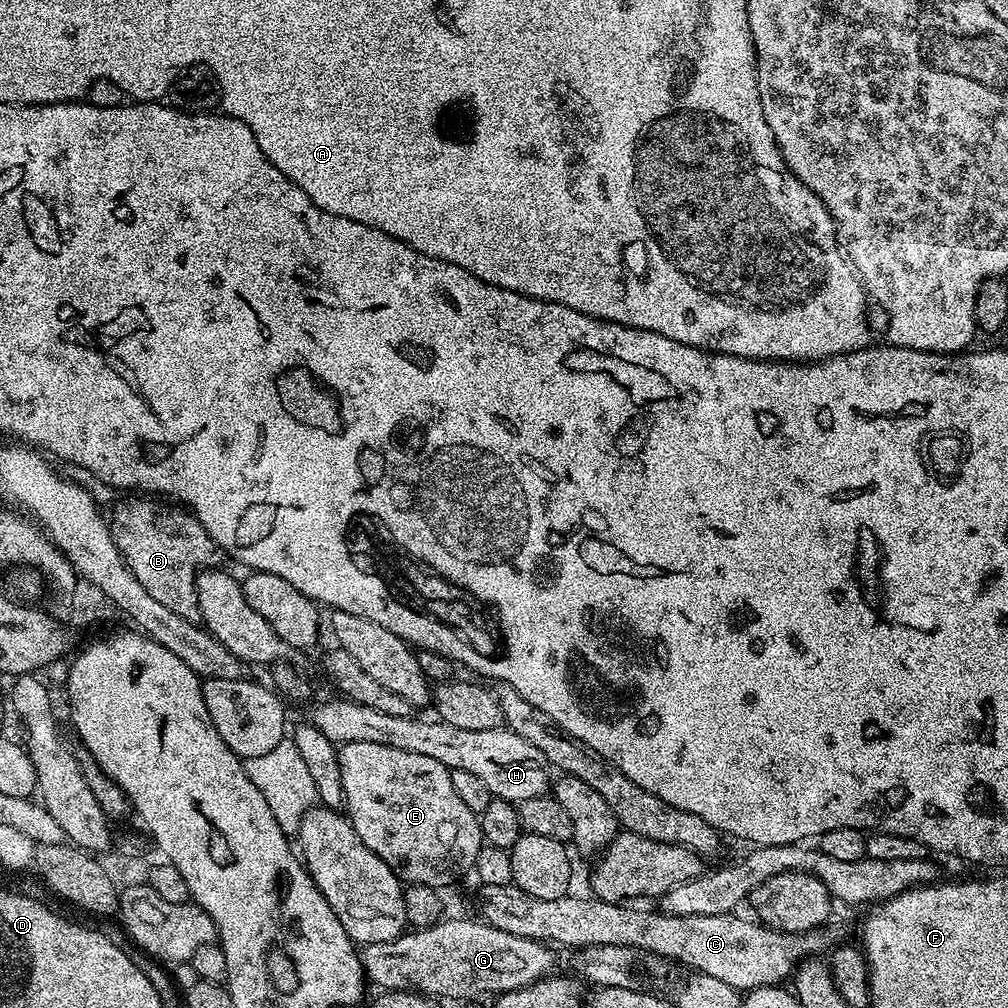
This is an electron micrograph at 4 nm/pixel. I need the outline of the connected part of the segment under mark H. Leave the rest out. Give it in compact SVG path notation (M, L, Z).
M339 699L324 700L321 704L313 703L307 709L307 719L311 724L322 730L322 734L326 734L326 738L330 738L337 746L350 742L378 742L378 746L394 746L394 750L426 754L426 758L435 758L449 770L466 770L482 778L492 797L497 800L519 802L526 798L547 796L553 787L554 772L546 754L542 754L542 750L537 750L535 746L530 746L526 738L518 738L518 734L514 734L506 726L494 730L461 730L439 718L419 720L419 715L416 714L385 714L383 710L362 706L357 700Z

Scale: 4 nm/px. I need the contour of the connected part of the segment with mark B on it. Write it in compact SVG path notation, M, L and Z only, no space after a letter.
M132 494L129 497L129 500L122 501L113 510L112 516L110 512L110 527L114 542L130 570L130 574L134 574L134 578L138 578L138 582L142 582L146 594L150 594L150 598L154 598L154 602L162 602L162 606L166 606L166 610L170 610L182 618L199 621L196 575L217 563L218 549L215 542L210 538L210 534L206 534L199 518L193 516L187 508L164 498L153 498L148 494Z

